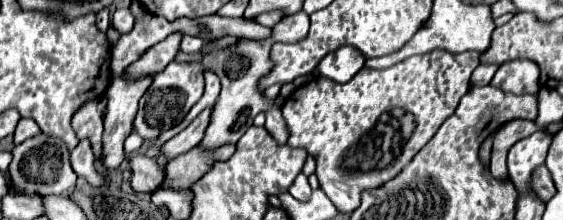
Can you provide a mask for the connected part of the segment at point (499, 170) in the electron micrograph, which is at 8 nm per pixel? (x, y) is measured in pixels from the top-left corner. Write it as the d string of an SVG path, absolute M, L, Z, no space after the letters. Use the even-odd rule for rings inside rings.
M515 119L515 121L509 121L505 123L495 139L493 139L493 151L491 151L491 173L493 177L497 179L505 179L507 177L507 165L505 165L505 159L507 159L507 151L515 145L517 139L525 139L529 137L531 133L535 133L539 127L535 125L534 121L523 121L523 119Z

